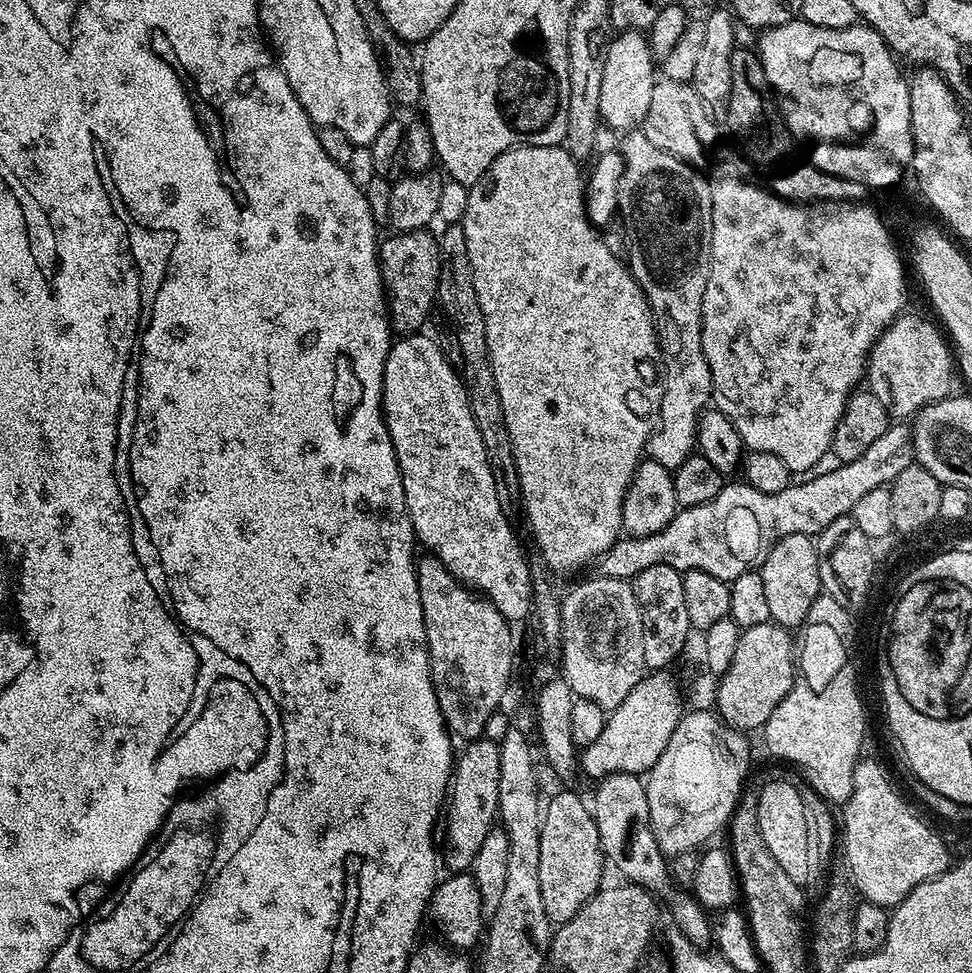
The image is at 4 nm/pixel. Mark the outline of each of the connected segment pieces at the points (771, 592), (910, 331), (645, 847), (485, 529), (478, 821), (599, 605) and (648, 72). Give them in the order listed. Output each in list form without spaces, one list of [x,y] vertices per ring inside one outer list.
[[[790,534],[772,547],[766,562],[758,569],[762,587],[766,589],[766,602],[770,605],[771,623],[796,630],[796,627],[799,629],[807,621],[810,606],[814,606],[817,596],[822,592],[821,559],[816,553],[815,539],[802,534]]]
[[[901,314],[893,320],[891,326],[876,339],[872,353],[868,356],[867,391],[876,395],[878,402],[886,406],[889,417],[892,418],[915,417],[916,413],[921,412],[928,404],[944,400],[954,392],[953,349],[945,333],[924,316],[908,315]]]
[[[616,772],[601,779],[595,788],[596,793],[590,796],[590,807],[598,826],[598,838],[602,842],[607,863],[611,867],[613,864],[625,876],[625,881],[647,888],[652,894],[661,892],[672,911],[675,927],[697,948],[707,949],[712,944],[709,913],[703,904],[696,901],[695,895],[678,890],[669,875],[669,857],[664,855],[654,838],[644,780],[639,775]]]
[[[428,334],[401,335],[392,345],[386,358],[384,367],[384,421],[388,427],[388,433],[394,446],[396,461],[400,467],[400,477],[404,487],[404,501],[408,507],[408,513],[412,519],[412,531],[416,533],[417,541],[424,544],[431,555],[437,556],[450,570],[453,576],[462,584],[467,584],[473,592],[478,592],[489,600],[494,607],[501,612],[510,622],[529,618],[533,611],[532,586],[530,570],[525,556],[525,549],[521,541],[516,541],[516,536],[512,533],[510,518],[498,506],[498,490],[494,490],[494,474],[490,474],[490,462],[486,462],[486,446],[482,446],[482,434],[478,434],[478,426],[474,422],[474,414],[470,410],[468,401],[468,391],[464,388],[461,373],[452,368],[450,362],[443,356],[441,350],[434,344]]]
[[[481,738],[467,741],[463,747],[461,752],[459,749],[454,760],[450,799],[446,804],[448,841],[442,844],[442,864],[443,867],[445,864],[448,867],[447,871],[452,874],[471,869],[478,850],[482,850],[482,842],[486,842],[486,834],[490,834],[497,823],[500,811],[500,795],[498,794],[499,743]]]
[[[597,575],[561,599],[560,648],[564,679],[579,699],[597,702],[605,711],[618,707],[646,675],[642,650],[642,614],[627,580]]]
[[[640,30],[621,31],[613,39],[606,54],[606,71],[602,74],[601,121],[607,127],[609,124],[612,128],[620,128],[619,130],[632,130],[643,125],[657,81],[658,64],[648,45],[647,35]]]

